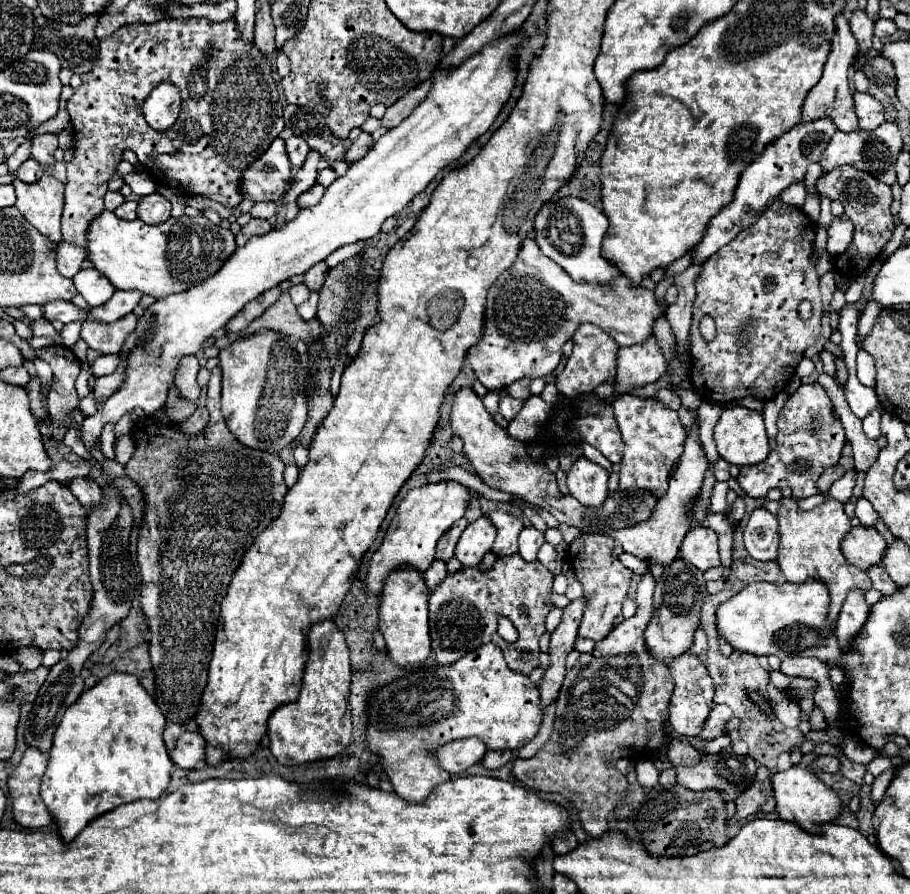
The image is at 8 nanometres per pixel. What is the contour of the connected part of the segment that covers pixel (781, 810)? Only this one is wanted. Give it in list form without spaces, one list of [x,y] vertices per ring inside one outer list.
[[[791,766],[785,772],[777,772],[771,776],[773,792],[777,800],[777,814],[781,820],[791,820],[793,824],[801,826],[805,832],[821,832],[823,824],[833,822],[841,816],[843,802],[833,788],[823,784],[811,770],[803,766]]]

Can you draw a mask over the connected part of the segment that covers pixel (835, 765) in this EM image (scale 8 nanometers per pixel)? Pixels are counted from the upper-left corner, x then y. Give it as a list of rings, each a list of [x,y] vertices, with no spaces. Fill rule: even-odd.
[[[817,756],[815,760],[815,768],[821,772],[839,772],[839,760],[833,756]]]

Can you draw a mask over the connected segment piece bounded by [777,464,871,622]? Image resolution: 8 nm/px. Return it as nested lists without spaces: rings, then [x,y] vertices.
[[[835,464],[833,468],[827,468],[819,482],[817,490],[819,494],[825,496],[825,502],[819,504],[813,510],[801,510],[797,506],[795,496],[791,498],[781,498],[781,508],[777,512],[779,520],[779,566],[781,572],[785,574],[787,582],[805,582],[807,578],[819,578],[821,582],[827,584],[829,594],[831,594],[831,606],[829,606],[829,620],[835,622],[839,616],[839,610],[847,598],[847,592],[853,588],[863,588],[865,592],[871,588],[871,580],[867,572],[855,568],[845,560],[841,554],[841,540],[843,536],[851,530],[851,520],[847,518],[843,504],[839,500],[829,498],[829,488],[835,480],[839,480],[845,474],[845,468],[841,464]]]

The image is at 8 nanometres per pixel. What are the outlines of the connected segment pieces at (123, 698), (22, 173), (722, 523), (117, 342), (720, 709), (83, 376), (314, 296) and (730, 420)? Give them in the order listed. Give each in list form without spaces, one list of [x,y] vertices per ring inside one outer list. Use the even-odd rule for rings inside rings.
[[[111,674],[85,690],[79,700],[65,712],[49,752],[49,766],[41,778],[41,800],[51,812],[63,842],[73,840],[93,818],[141,798],[159,800],[171,782],[173,762],[163,742],[165,718],[155,700],[133,674]]]
[[[29,158],[29,160],[25,160],[21,166],[19,166],[19,170],[17,170],[17,178],[21,180],[21,182],[35,182],[39,176],[43,176],[43,166],[39,166],[39,162],[35,162],[33,158]]]
[[[723,513],[707,514],[707,518],[703,520],[703,526],[709,526],[717,533],[721,564],[730,567],[733,560],[733,527],[731,527],[728,517]]]
[[[127,314],[117,322],[105,324],[87,320],[81,328],[81,338],[89,344],[89,348],[97,350],[99,354],[117,354],[127,338],[129,332],[133,332],[137,326],[137,316]]]
[[[717,704],[713,706],[705,726],[703,726],[703,732],[701,732],[701,738],[707,738],[707,740],[713,740],[717,736],[723,736],[723,728],[725,728],[725,722],[731,718],[731,708],[729,706],[723,706],[723,704]]]
[[[87,366],[81,369],[79,376],[75,382],[76,392],[78,394],[79,399],[81,400],[83,397],[87,396],[90,392],[90,387],[88,385],[89,376],[91,376],[92,370],[91,366]]]
[[[311,292],[309,298],[307,298],[303,304],[297,306],[297,312],[299,312],[299,316],[301,316],[303,320],[309,322],[309,320],[315,318],[315,314],[317,314],[317,300],[319,300],[319,294],[317,294],[317,292]]]
[[[725,408],[715,426],[715,444],[723,460],[737,466],[759,464],[769,454],[763,416],[743,408]]]

